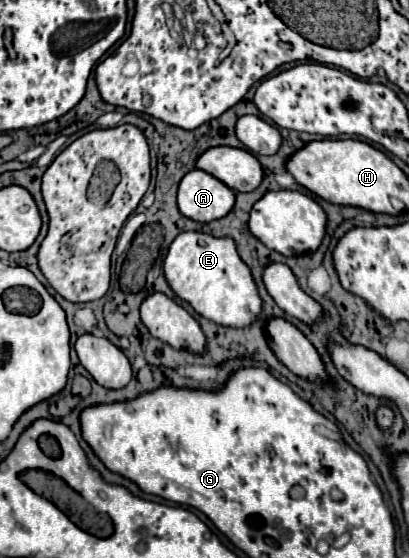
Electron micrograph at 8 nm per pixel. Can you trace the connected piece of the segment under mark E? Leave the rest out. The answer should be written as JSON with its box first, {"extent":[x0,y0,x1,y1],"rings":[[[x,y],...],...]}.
{"extent":[164,233,262,327],"rings":[[[180,233],[174,243],[168,249],[168,255],[164,259],[164,277],[168,281],[168,285],[172,287],[172,291],[182,299],[188,301],[194,311],[222,327],[250,327],[258,315],[262,313],[262,299],[258,295],[256,283],[252,279],[252,273],[248,271],[248,265],[240,259],[238,251],[236,251],[236,243],[228,237],[218,239],[206,233]]]}

